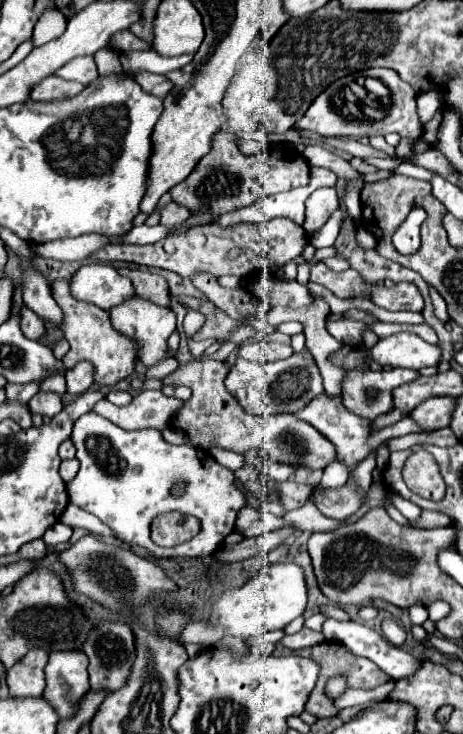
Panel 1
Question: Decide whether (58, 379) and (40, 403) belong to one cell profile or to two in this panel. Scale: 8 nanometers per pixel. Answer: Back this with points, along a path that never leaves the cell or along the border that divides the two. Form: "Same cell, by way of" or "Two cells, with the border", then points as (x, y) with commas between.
Two cells, with the border (39, 392), (59, 394), (59, 396), (61, 397)

